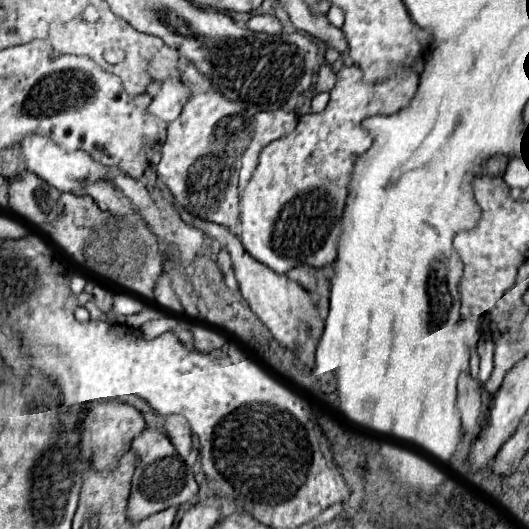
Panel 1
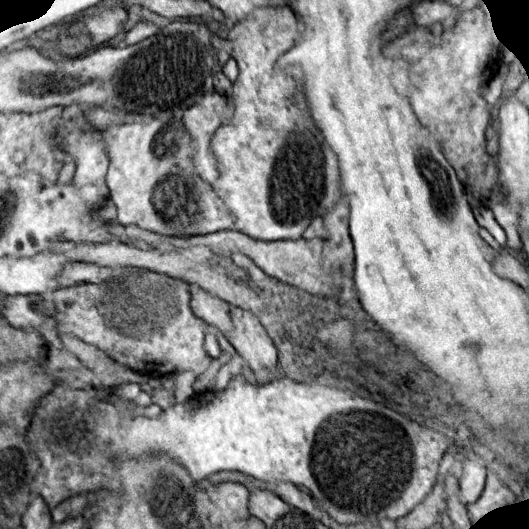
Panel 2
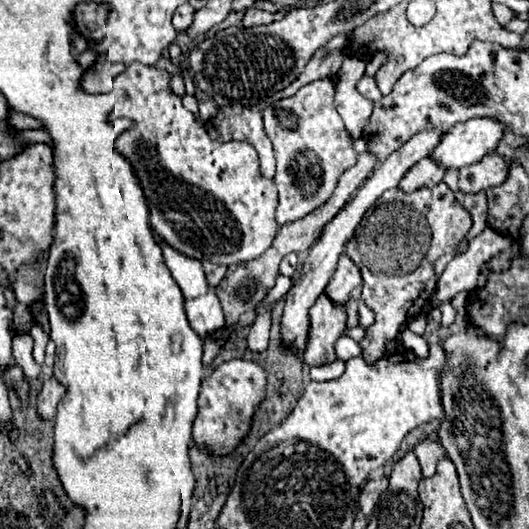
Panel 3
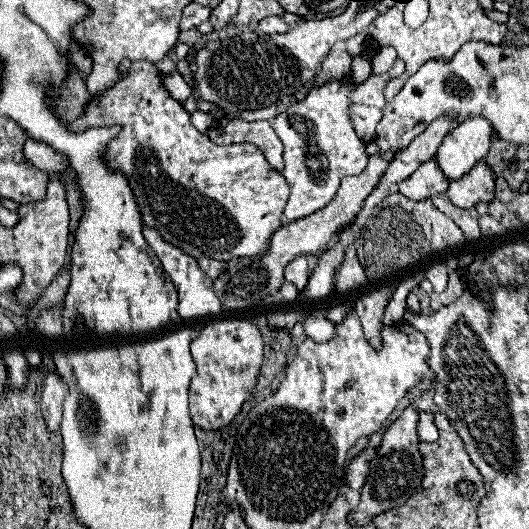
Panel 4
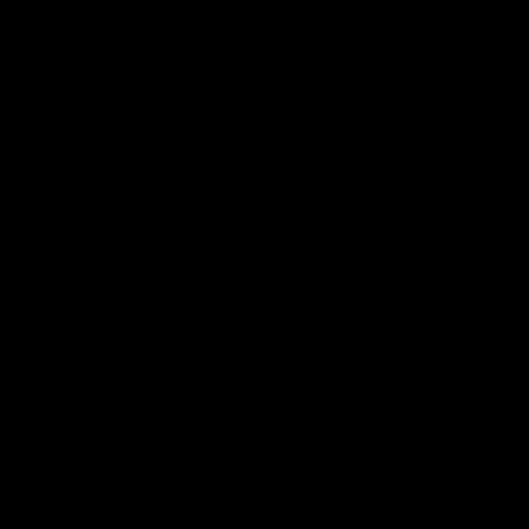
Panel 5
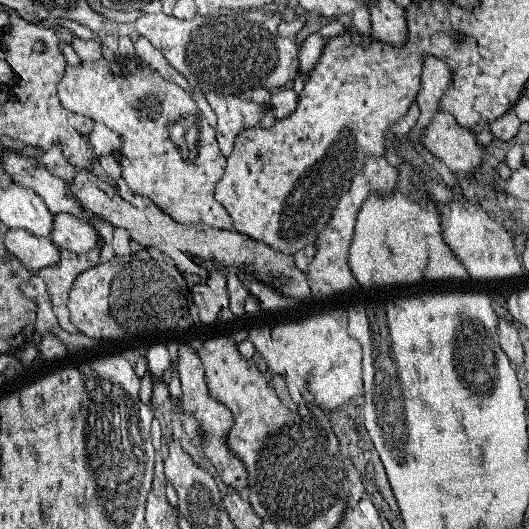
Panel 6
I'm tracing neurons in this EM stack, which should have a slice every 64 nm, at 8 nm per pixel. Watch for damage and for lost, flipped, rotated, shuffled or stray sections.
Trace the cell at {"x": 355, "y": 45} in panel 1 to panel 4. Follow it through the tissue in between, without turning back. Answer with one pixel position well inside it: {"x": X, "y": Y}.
{"x": 126, "y": 22}

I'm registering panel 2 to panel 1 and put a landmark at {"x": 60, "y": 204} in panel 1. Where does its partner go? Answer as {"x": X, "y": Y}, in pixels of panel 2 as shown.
{"x": 58, "y": 302}

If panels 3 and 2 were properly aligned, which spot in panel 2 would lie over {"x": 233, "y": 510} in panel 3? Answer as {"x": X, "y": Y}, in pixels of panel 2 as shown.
{"x": 421, "y": 442}

